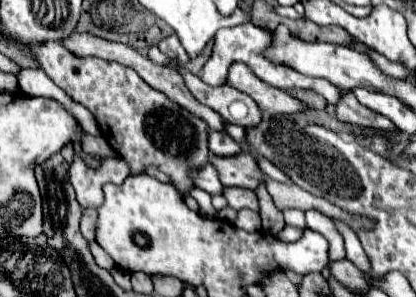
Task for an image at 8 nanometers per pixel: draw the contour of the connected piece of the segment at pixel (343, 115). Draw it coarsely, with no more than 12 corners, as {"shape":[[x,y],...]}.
{"shape":[[342,91],[336,117],[344,123],[394,131],[378,113],[362,107],[352,91]]}

